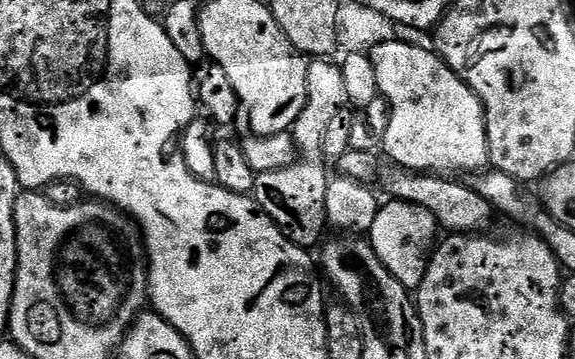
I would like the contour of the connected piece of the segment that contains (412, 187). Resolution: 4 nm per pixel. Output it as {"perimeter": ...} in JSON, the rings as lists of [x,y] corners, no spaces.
{"perimeter":[[[395,171],[385,178],[385,190],[390,199],[398,202],[410,202],[419,208],[427,208],[431,216],[435,216],[438,227],[449,234],[479,234],[488,231],[488,226],[495,219],[493,205],[479,192],[475,192],[472,185],[465,186],[461,180],[454,180],[449,176],[430,176],[425,172]]]}

